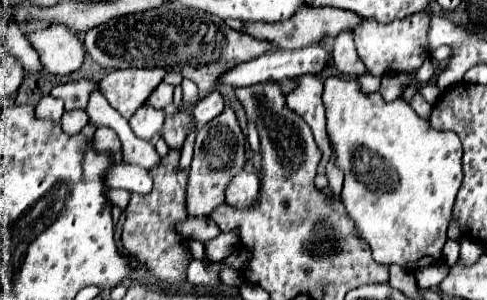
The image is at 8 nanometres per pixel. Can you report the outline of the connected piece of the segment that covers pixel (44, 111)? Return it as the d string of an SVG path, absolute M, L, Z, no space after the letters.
M46 95L40 99L40 103L36 105L36 115L40 115L40 119L52 119L52 121L60 121L64 113L64 103L62 99L56 99L52 95Z

